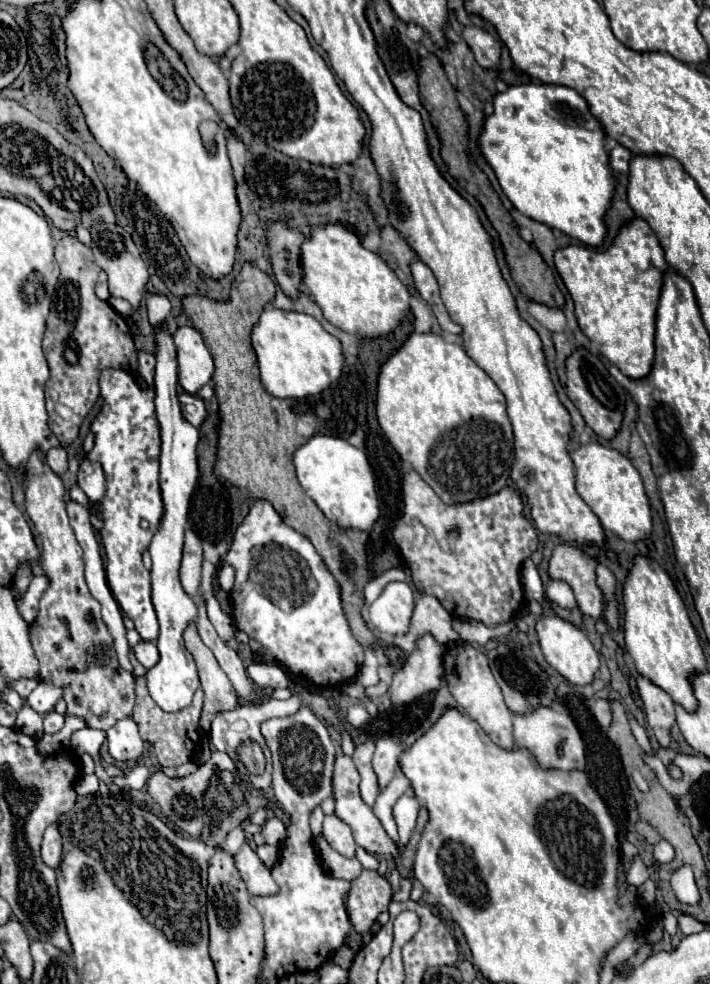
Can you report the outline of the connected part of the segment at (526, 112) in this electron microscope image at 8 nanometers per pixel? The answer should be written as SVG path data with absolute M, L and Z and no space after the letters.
M519 84L511 86L507 92L499 92L493 98L493 106L495 114L485 118L479 144L487 162L493 166L505 196L521 214L561 230L587 246L601 246L607 236L603 218L611 208L617 180L609 166L609 154L605 152L603 126L591 114L587 100L567 86Z

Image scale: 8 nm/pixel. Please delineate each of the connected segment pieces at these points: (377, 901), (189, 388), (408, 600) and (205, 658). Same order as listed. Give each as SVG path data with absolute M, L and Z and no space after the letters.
M363 870L353 882L351 882L351 892L349 892L349 898L347 898L347 914L349 914L349 920L353 924L353 930L357 934L365 934L379 918L381 912L387 910L389 902L393 898L393 890L391 890L391 884L381 878L377 872L373 870Z
M179 326L173 338L177 344L179 384L185 392L197 394L197 390L205 386L213 376L213 358L195 328Z
M391 582L369 606L371 624L385 636L403 636L413 614L413 590L407 582Z
M189 622L189 626L183 632L183 638L185 638L187 650L195 658L199 678L201 678L201 686L205 692L198 731L208 732L215 714L219 714L223 710L233 710L237 706L237 696L233 692L233 686L231 686L227 674L217 664L213 652L199 638L195 622Z

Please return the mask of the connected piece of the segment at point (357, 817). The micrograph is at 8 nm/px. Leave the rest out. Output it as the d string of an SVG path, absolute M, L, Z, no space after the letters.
M339 756L337 762L335 762L335 772L333 772L333 794L335 794L335 814L351 826L353 830L353 838L357 842L357 846L365 848L369 854L377 854L377 856L393 856L397 858L399 856L399 850L397 846L391 842L391 838L387 836L387 832L383 830L379 818L373 814L373 810L361 800L361 794L359 794L359 772L353 764L353 760L349 756Z

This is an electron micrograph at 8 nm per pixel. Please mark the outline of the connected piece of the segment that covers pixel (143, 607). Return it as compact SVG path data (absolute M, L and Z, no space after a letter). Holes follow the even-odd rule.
M107 368L101 372L101 396L103 408L91 424L95 434L95 446L87 454L89 460L99 462L105 472L105 498L103 506L103 530L101 540L107 554L107 580L115 600L125 616L135 622L143 640L157 640L159 624L151 602L151 576L141 562L143 550L147 550L157 524L161 522L163 500L159 490L159 422L155 416L153 390L141 390L135 378L125 370ZM147 520L149 528L143 530L139 522Z

